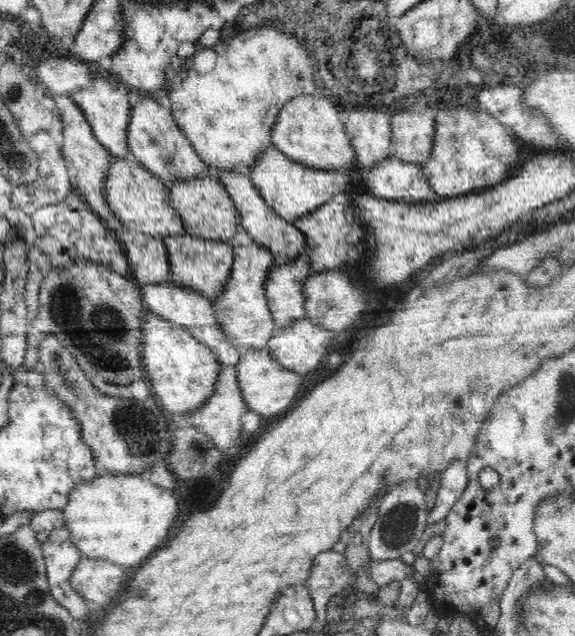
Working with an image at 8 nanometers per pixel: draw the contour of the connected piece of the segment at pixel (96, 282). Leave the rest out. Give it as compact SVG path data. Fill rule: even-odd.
M69 262L69 264L65 264L63 268L52 268L50 270L49 274L45 276L43 282L41 282L39 294L40 312L35 316L35 320L28 322L28 324L31 325L28 326L27 331L29 334L44 334L42 342L39 344L39 348L37 348L40 362L40 367L38 367L38 369L41 368L41 374L45 377L43 385L45 385L45 389L47 389L51 395L59 397L59 399L65 401L65 403L73 409L73 415L75 415L75 419L77 419L77 422L81 425L81 438L83 443L89 446L91 451L93 451L95 465L97 464L97 472L99 472L99 474L103 474L103 472L107 472L107 474L144 474L145 470L151 468L153 464L157 464L157 462L165 463L169 451L172 450L172 438L175 436L175 432L171 430L173 427L170 426L171 423L169 423L169 420L163 416L163 412L165 411L157 406L156 397L152 394L149 400L137 401L137 399L131 397L117 398L116 396L105 396L97 390L97 387L94 386L93 383L91 383L91 379L97 378L97 376L101 376L101 378L109 384L119 384L119 386L129 386L131 382L146 380L147 371L145 371L141 358L143 345L141 322L143 322L143 316L145 316L147 309L144 307L140 286L131 278L119 275L109 266L99 265L93 262Z

